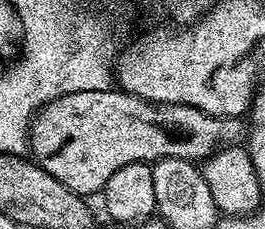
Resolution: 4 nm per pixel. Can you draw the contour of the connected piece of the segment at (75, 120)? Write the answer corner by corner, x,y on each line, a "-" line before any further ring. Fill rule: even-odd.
112,87
101,91
77,91
43,106
31,122
29,149
32,154
35,152
33,160
36,165
53,175
57,183
87,199
90,193
102,194
112,175
126,165
154,163
170,157
202,163
228,146
240,144
244,137
243,117
213,117
188,105
153,105

